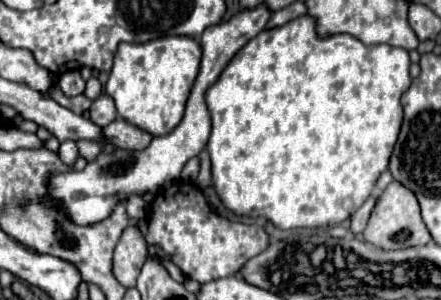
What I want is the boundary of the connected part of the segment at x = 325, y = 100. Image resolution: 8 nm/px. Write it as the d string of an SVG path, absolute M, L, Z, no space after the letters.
M299 16L285 26L265 30L241 48L235 58L227 64L219 80L207 90L207 108L211 114L211 136L207 142L207 150L211 156L211 180L217 196L221 198L223 206L237 216L253 216L265 218L279 230L291 228L325 228L333 224L341 224L347 220L371 194L377 178L381 172L387 170L393 146L397 142L401 122L403 122L403 108L401 108L401 94L409 88L409 54L403 48L395 48L389 44L365 46L357 38L349 34L335 34L331 38L319 38L315 32L315 20L311 16Z

